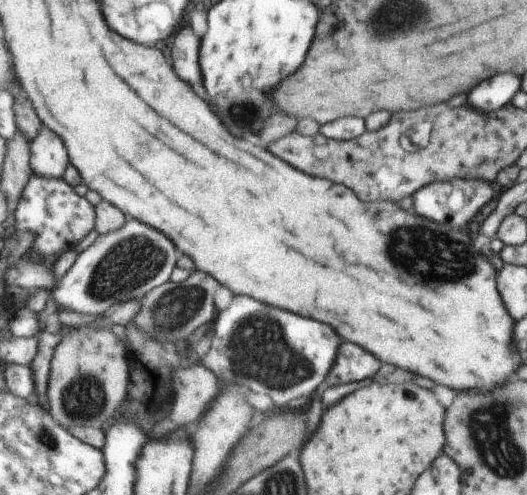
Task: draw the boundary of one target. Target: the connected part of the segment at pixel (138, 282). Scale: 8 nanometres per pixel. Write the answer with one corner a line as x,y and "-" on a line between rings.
128,220
118,230
99,235
77,255
53,293
56,312
65,308
101,317
115,304
142,299
154,288
168,282
176,262
178,248
166,234
140,220

